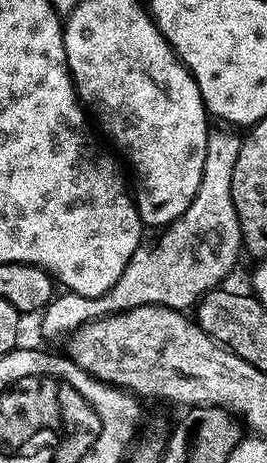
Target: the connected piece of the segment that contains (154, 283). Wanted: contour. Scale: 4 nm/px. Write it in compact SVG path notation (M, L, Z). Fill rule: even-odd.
M238 139L232 143L207 143L204 175L200 175L200 187L192 203L188 203L188 211L184 211L184 215L170 222L163 232L167 233L151 249L149 244L139 245L118 282L103 297L81 297L69 291L55 296L40 313L43 335L65 338L87 322L115 313L126 313L130 309L145 305L162 305L164 308L186 311L189 310L189 305L190 308L197 306L211 289L219 288L225 282L222 280L233 271L234 264L238 261L238 252L242 249L243 222L236 215L236 207L232 203L232 167L236 167L236 155L240 155L241 146L242 142Z

